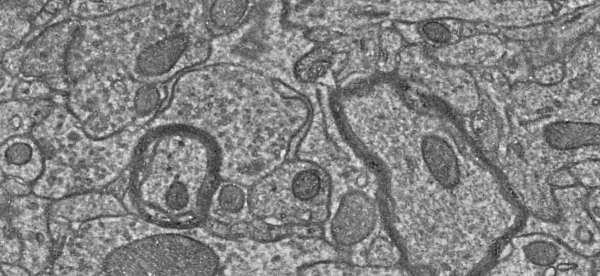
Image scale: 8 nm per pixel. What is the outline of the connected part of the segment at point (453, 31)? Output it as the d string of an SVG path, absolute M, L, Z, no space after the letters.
M455 18L429 19L418 23L426 46L441 47L461 39L463 21Z

